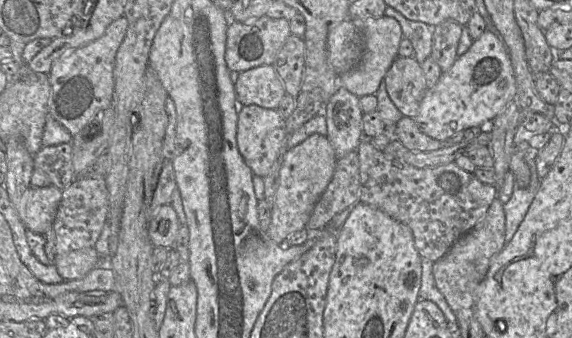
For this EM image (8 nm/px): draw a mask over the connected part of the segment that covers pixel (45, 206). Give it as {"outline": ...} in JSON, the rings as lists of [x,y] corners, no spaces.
{"outline":[[[50,185],[29,186],[18,205],[19,216],[28,230],[42,236],[52,229],[62,190]]]}

